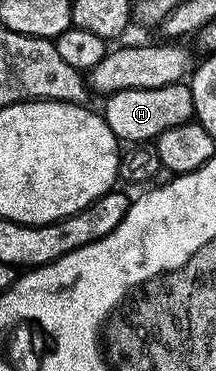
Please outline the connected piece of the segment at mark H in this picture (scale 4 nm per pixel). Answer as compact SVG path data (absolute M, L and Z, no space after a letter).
M186 83L164 87L162 90L120 91L106 99L103 115L107 126L116 134L122 145L142 146L155 142L167 130L190 123L195 117L192 87Z

